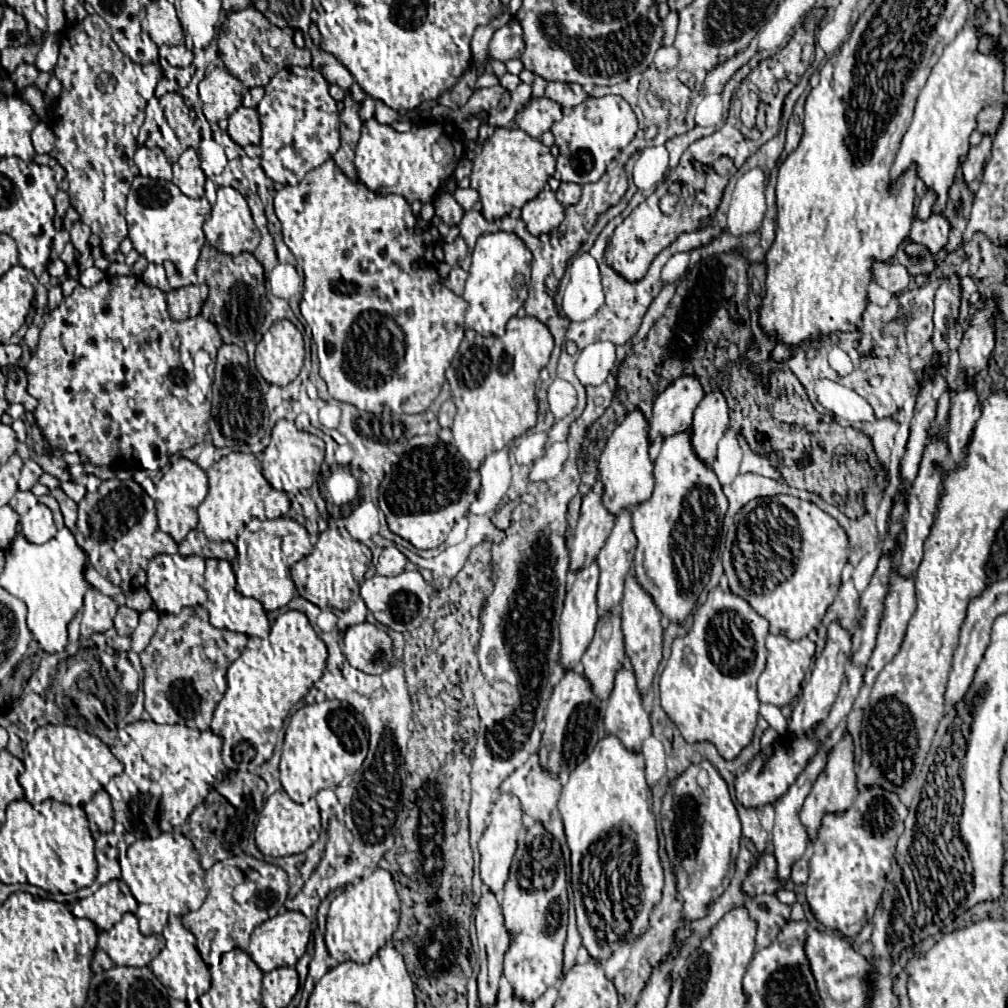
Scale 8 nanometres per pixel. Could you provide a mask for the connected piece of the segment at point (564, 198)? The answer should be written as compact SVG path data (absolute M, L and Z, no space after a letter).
M560 182L560 188L556 190L556 198L564 204L576 204L580 200L580 186L578 184L570 184L570 182Z

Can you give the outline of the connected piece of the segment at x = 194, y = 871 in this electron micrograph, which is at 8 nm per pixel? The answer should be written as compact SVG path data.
M180 828L162 832L158 838L136 840L128 848L128 857L122 858L123 860L119 858L120 879L128 884L138 902L135 915L140 920L140 932L146 936L160 934L166 926L168 916L184 916L192 910L198 910L206 900L208 890L204 884L204 870L200 866L198 852L192 842L180 832Z

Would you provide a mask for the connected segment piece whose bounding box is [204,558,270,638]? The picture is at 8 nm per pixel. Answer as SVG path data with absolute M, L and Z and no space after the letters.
M208 558L206 560L206 584L204 590L208 592L208 602L206 610L210 614L210 622L216 628L226 628L232 632L242 632L248 636L258 636L258 638L268 638L270 634L270 622L262 604L254 598L246 598L234 590L234 570L228 560L218 560L218 558Z

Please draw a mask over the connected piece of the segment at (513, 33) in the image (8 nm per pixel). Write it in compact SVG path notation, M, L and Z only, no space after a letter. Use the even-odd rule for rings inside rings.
M510 18L508 24L498 28L490 40L490 56L508 62L512 58L520 58L524 50L524 38L522 38L522 26L516 18Z

